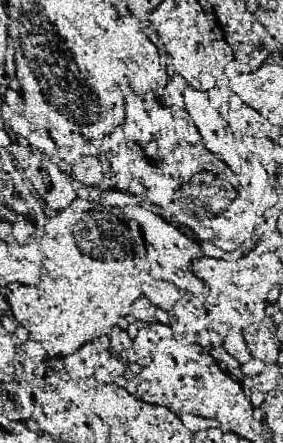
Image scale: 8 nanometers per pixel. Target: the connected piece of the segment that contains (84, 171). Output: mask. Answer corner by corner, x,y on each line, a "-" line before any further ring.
85,157
81,163
69,165
69,169
71,169
71,177
89,189
95,189
103,183
103,169
99,161
93,157

